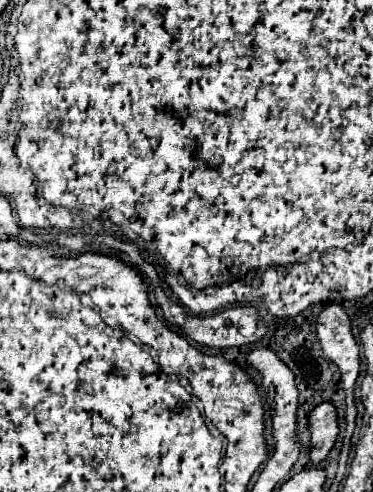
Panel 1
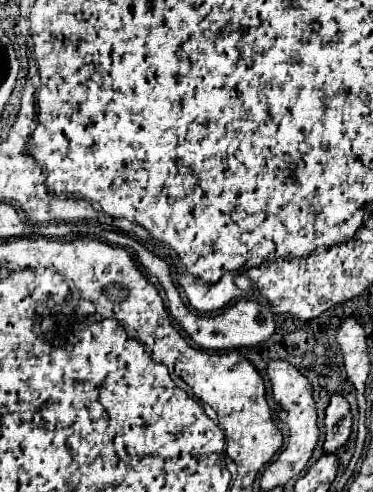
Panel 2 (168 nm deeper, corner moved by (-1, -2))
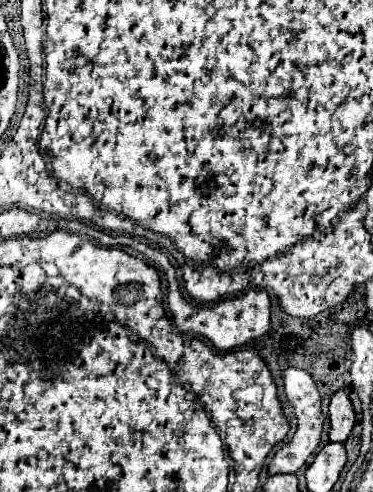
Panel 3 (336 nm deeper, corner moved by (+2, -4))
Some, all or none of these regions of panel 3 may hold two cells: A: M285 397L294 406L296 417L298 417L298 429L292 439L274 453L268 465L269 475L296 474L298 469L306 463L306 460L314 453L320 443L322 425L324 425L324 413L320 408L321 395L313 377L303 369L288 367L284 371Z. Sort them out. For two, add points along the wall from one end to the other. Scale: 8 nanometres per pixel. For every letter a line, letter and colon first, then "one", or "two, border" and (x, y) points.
A: one

